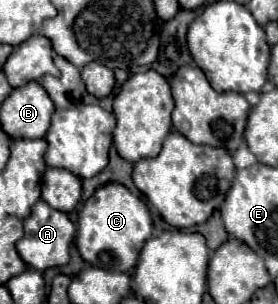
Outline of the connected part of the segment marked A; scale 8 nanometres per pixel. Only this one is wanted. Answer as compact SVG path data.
M37 201L31 217L25 219L25 235L17 243L17 251L21 253L21 259L33 269L45 271L49 267L63 267L69 261L69 247L73 237L75 225L69 221L67 213L49 207L45 201Z

